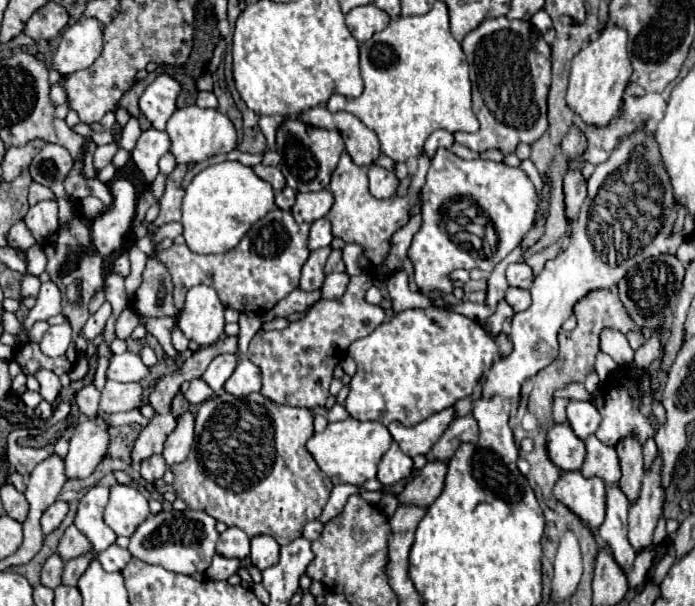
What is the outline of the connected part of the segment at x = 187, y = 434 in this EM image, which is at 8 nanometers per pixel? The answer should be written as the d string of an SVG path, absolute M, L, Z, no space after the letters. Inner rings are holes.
M185 412L179 420L177 420L177 428L167 436L165 440L165 450L163 450L163 458L167 462L167 466L179 464L187 458L189 448L193 444L193 414Z

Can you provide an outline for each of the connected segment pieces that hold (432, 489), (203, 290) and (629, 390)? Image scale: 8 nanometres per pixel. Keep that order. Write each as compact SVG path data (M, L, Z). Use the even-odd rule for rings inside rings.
M427 462L425 468L421 468L419 474L413 478L413 482L409 482L403 488L403 492L397 494L399 504L427 508L427 504L431 504L443 490L445 472L447 472L447 464Z
M199 284L187 292L185 308L177 318L183 334L199 346L209 346L219 340L225 328L225 306L219 302L211 286Z
M619 372L607 386L605 386L605 406L603 408L599 408L599 412L601 412L601 424L599 424L599 428L597 428L597 432L595 432L595 436L601 440L601 442L605 442L605 444L609 444L609 446L615 446L621 438L625 438L625 436L629 436L629 434L635 434L637 438L639 438L639 442L645 442L649 436L653 436L655 432L657 432L657 428L665 422L665 408L659 404L659 402L655 402L655 408L653 408L653 412L655 412L655 416L659 418L659 424L651 424L649 420L645 420L645 416L639 412L639 406L641 406L641 394L639 394L639 390L637 390L637 384L635 382L631 382L629 378L625 378L625 372Z

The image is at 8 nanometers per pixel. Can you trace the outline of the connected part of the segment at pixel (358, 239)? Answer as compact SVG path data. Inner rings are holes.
M347 152L341 154L341 160L331 176L331 184L329 190L335 196L335 204L331 208L331 212L327 214L327 218L333 224L333 236L345 240L347 244L359 244L365 252L365 256L371 260L375 270L383 270L389 272L385 268L385 258L391 250L391 236L409 220L409 212L415 206L415 202L419 200L421 188L425 184L425 174L429 168L429 158L427 156L419 156L419 170L415 172L415 176L411 178L411 186L407 190L405 196L395 196L395 198L387 198L387 200L379 200L373 198L367 186L367 170L365 166L357 166L353 164L353 160L349 158Z

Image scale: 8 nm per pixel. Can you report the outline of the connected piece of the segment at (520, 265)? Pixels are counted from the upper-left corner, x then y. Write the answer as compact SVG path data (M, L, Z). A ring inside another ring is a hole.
M515 262L507 266L507 282L509 286L529 288L533 284L533 272L525 262Z

